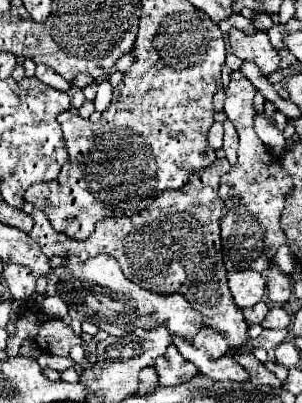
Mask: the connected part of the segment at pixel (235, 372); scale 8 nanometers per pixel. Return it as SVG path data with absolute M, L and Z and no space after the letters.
M172 335L172 343L176 345L176 349L180 351L180 355L186 361L194 363L202 375L206 375L214 381L224 381L224 379L246 381L248 379L248 373L230 355L222 355L220 359L212 359L204 349L196 349L190 341L180 339L178 335Z

